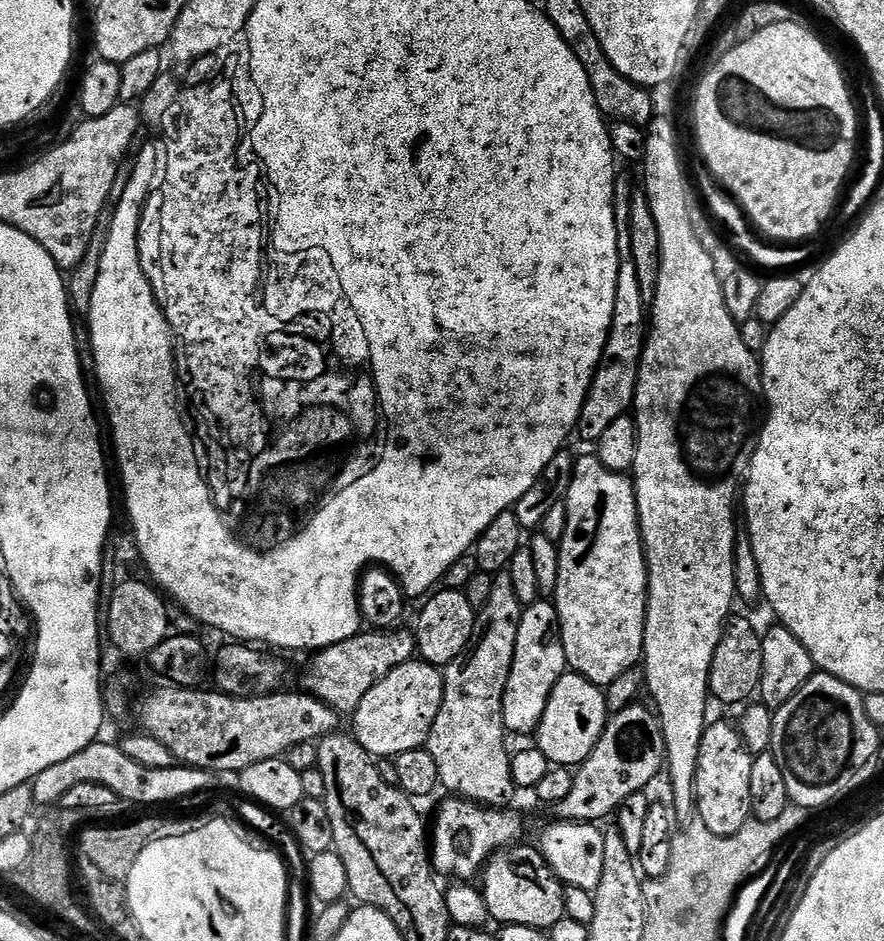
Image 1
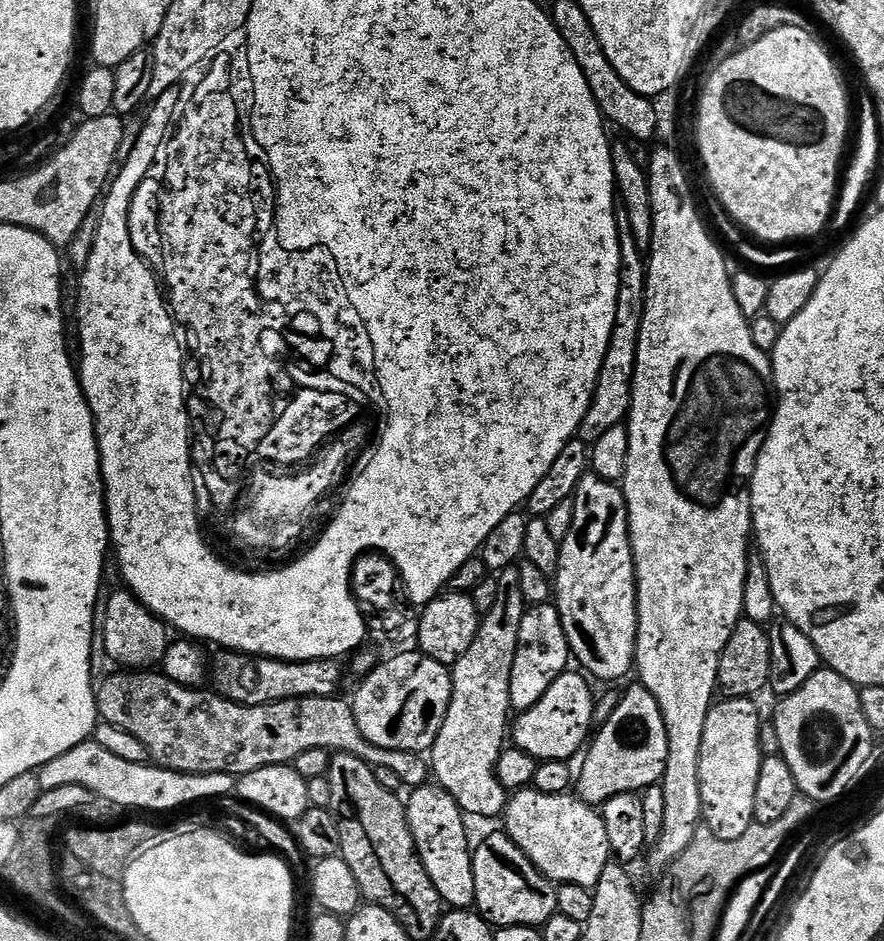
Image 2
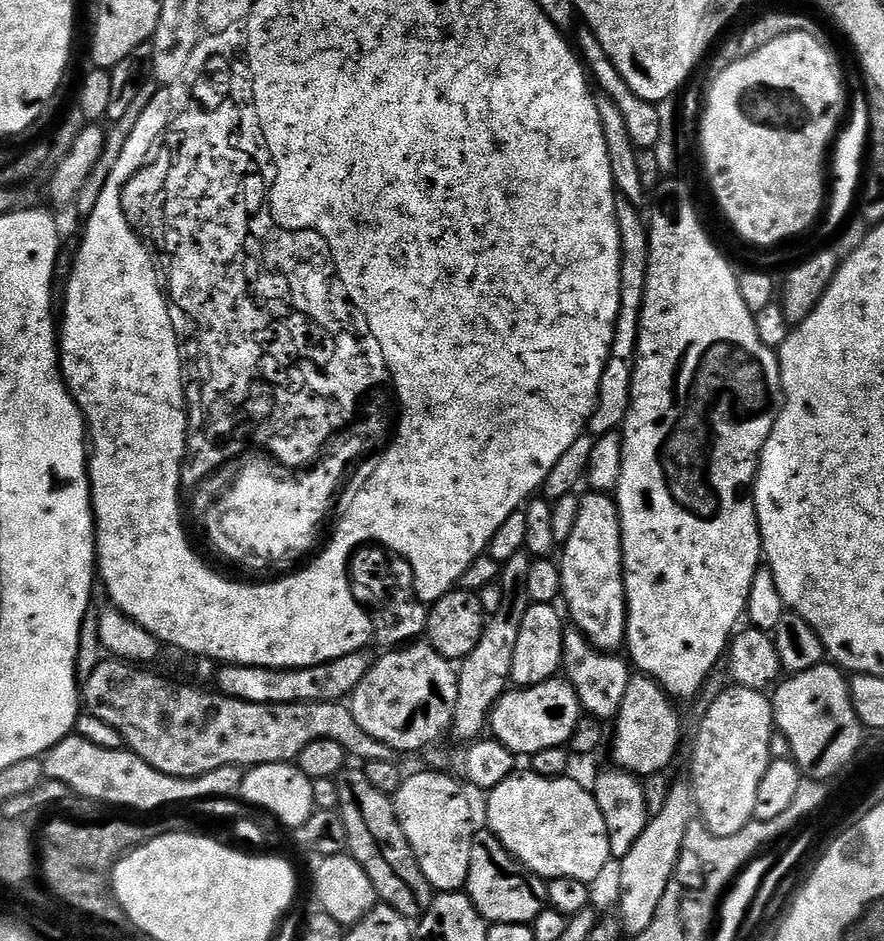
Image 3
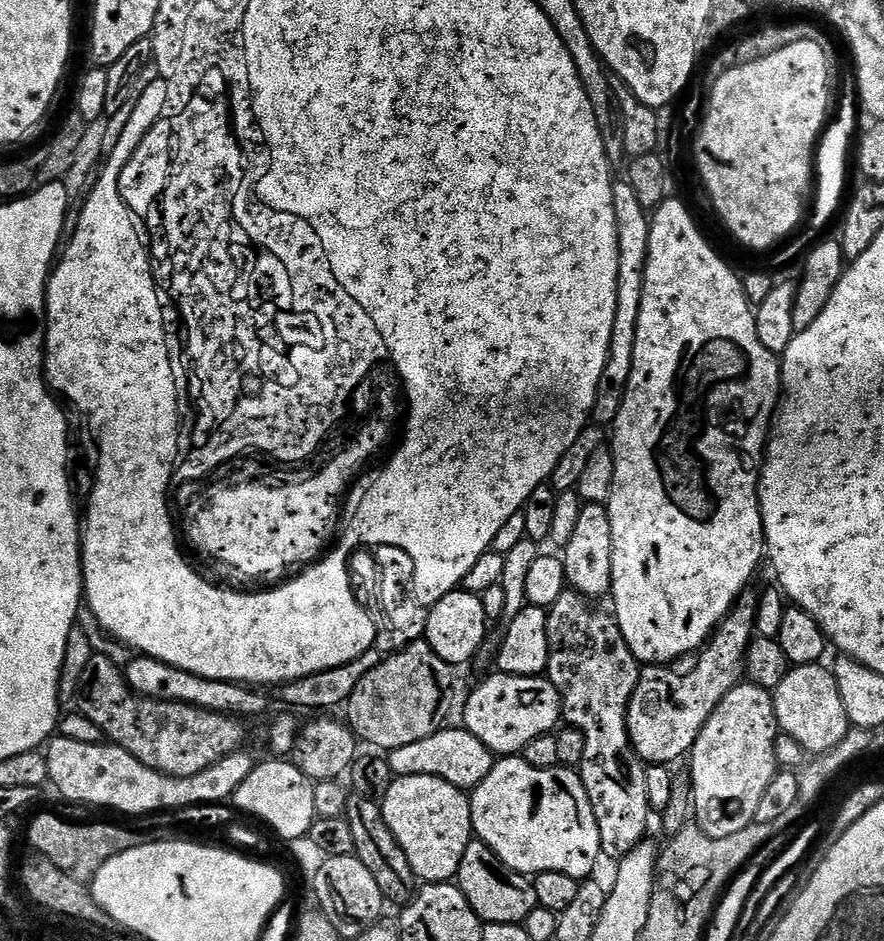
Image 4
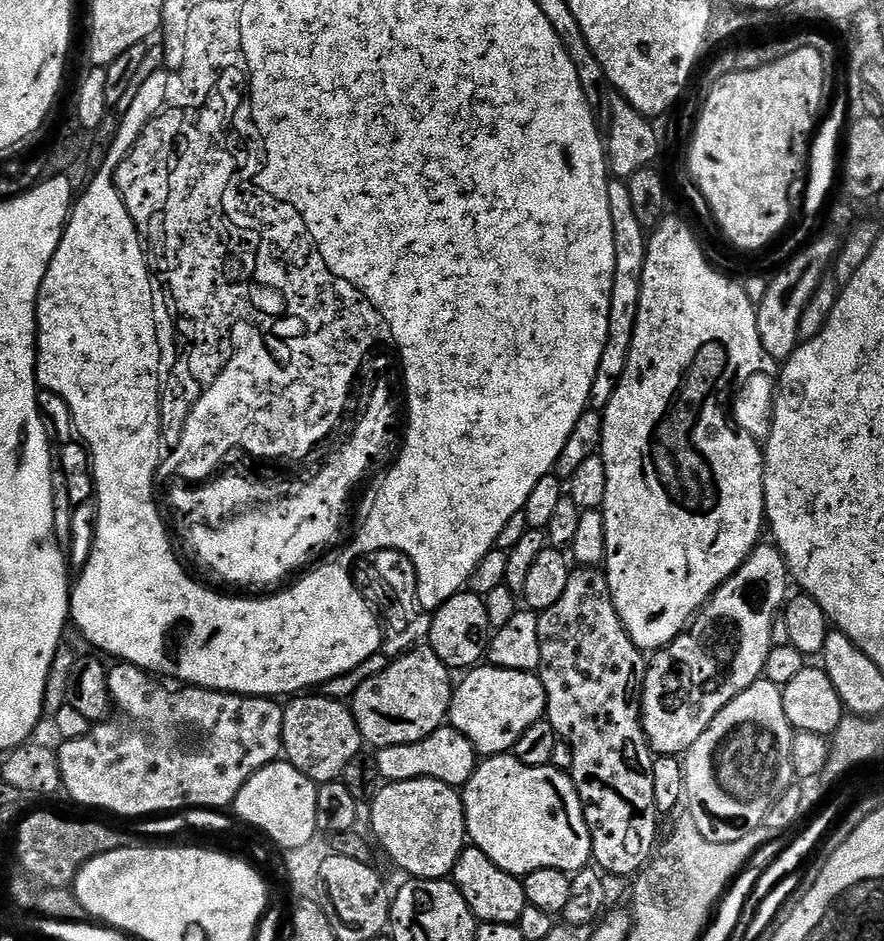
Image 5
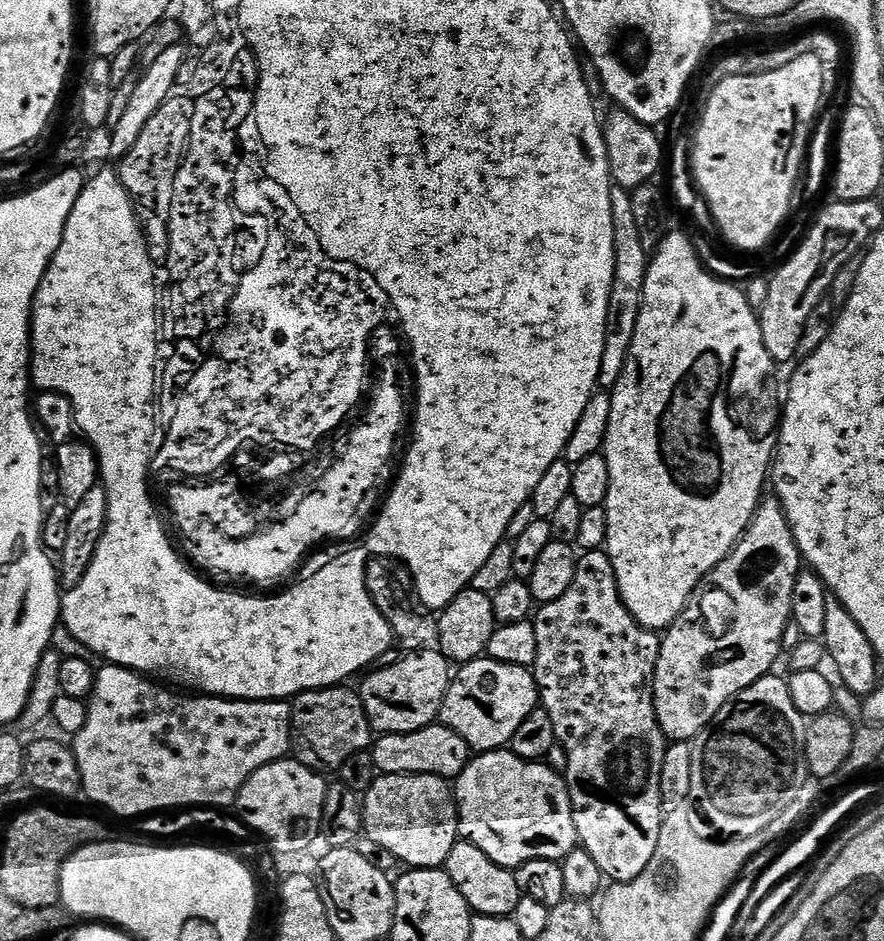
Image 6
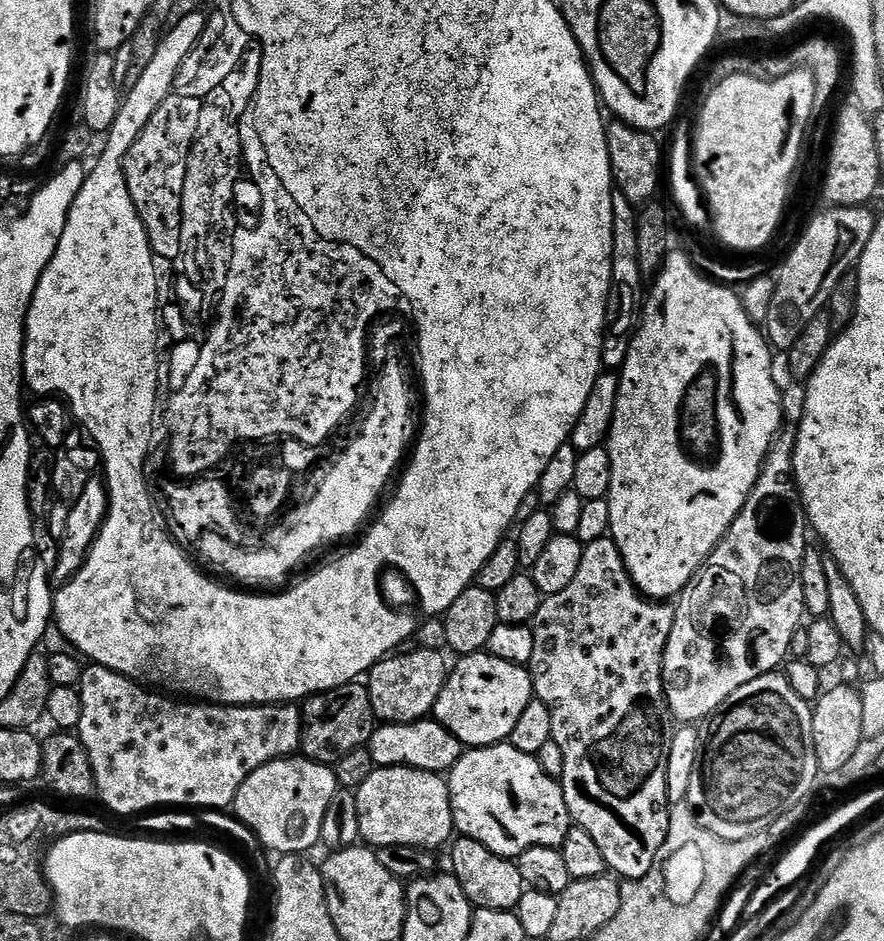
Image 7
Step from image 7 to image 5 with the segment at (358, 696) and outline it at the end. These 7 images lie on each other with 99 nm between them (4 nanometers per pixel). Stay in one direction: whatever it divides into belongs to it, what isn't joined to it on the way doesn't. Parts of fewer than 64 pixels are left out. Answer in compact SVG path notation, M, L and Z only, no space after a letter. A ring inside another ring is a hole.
M297 694L284 704L282 756L318 786L343 777L346 766L365 747L351 707L343 700L323 694Z

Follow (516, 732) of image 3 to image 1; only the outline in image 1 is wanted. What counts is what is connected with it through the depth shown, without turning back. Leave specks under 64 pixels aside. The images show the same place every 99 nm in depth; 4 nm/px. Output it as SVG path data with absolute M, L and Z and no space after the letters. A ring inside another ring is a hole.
M569 670L546 702L546 714L542 714L542 722L534 733L535 747L548 759L549 765L579 766L594 750L598 738L602 738L609 719L601 685L591 684L585 676Z

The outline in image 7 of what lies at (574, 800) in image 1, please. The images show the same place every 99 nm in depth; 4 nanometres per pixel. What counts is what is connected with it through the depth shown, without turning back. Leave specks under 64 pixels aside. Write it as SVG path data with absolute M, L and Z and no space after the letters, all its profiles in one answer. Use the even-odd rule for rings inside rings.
M781 427L779 434L773 440L768 456L764 459L764 465L760 471L756 489L752 492L752 497L746 502L746 506L742 506L738 518L734 518L730 530L720 539L718 546L712 551L712 555L708 557L707 564L684 587L683 592L678 597L678 603L675 605L676 617L674 618L674 626L670 630L670 638L666 642L666 650L664 651L664 693L666 694L666 702L668 703L671 719L673 721L680 720L676 722L679 722L681 725L692 726L697 722L707 721L709 716L713 716L716 713L718 706L722 706L722 702L726 702L726 698L730 698L730 694L734 694L734 690L746 686L746 682L754 682L754 678L775 673L779 669L776 667L780 663L783 665L789 659L791 639L794 638L795 632L802 627L803 620L800 619L805 619L806 613L804 610L804 599L802 598L800 571L802 570L802 558L804 557L806 547L806 541L804 541L806 517L801 501L797 499L798 493L793 484L792 451L796 445L796 428L788 427Z

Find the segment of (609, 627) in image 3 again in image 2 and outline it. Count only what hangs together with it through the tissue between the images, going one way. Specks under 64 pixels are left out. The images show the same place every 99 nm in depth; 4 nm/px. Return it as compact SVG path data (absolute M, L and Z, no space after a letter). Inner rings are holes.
M586 474L578 482L572 501L574 522L570 522L570 534L560 541L560 561L554 577L554 603L566 630L568 651L575 663L577 660L581 664L579 667L589 677L620 680L628 671L633 671L636 663L636 631L640 621L636 613L636 567L628 533L628 507L624 489L619 483L603 480L595 474Z

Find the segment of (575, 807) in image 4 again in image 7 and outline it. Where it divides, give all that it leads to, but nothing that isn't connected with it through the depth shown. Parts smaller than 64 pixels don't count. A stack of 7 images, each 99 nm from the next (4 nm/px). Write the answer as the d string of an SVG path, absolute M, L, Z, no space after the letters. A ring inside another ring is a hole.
M510 742L491 744L488 748L468 748L446 779L455 831L460 836L469 836L474 842L482 842L482 846L494 854L515 858L534 846L559 848L566 838L570 817L559 779L548 776L537 757L522 754L522 750Z

